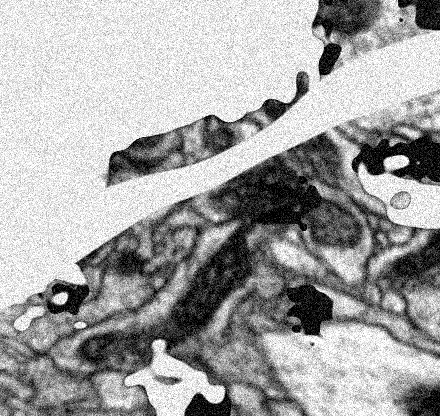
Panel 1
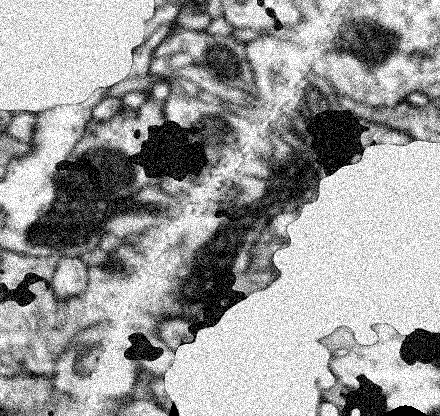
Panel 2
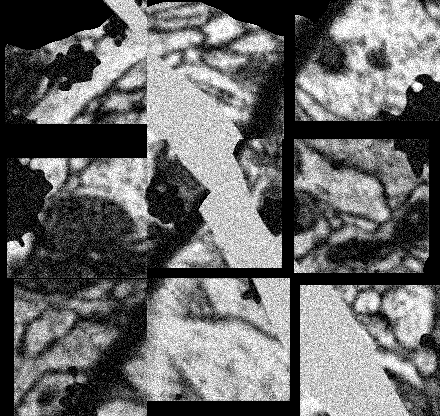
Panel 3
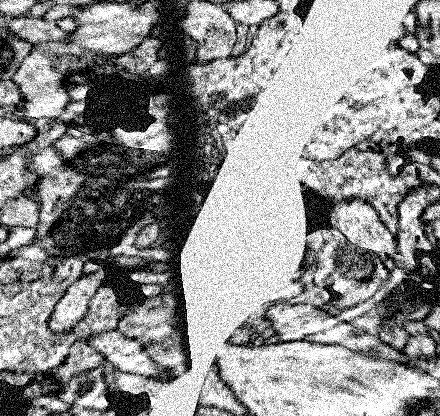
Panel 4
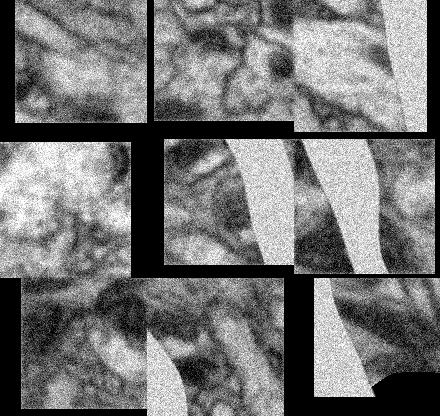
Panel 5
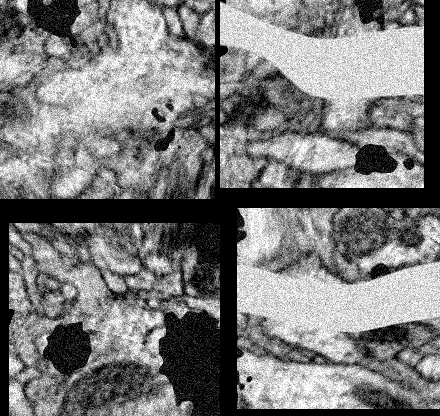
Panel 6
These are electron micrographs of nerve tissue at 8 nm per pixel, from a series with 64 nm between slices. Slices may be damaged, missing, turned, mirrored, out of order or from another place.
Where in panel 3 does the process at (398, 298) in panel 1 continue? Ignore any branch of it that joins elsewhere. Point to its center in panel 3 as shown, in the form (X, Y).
(368, 302)

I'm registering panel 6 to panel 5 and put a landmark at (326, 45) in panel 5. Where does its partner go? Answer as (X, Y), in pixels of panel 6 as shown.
(315, 390)

